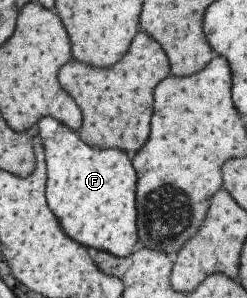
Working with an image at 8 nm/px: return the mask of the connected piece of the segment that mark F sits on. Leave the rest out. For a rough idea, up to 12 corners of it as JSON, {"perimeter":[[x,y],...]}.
{"perimeter":[[45,116],[44,196],[63,233],[123,259],[135,171]]}

